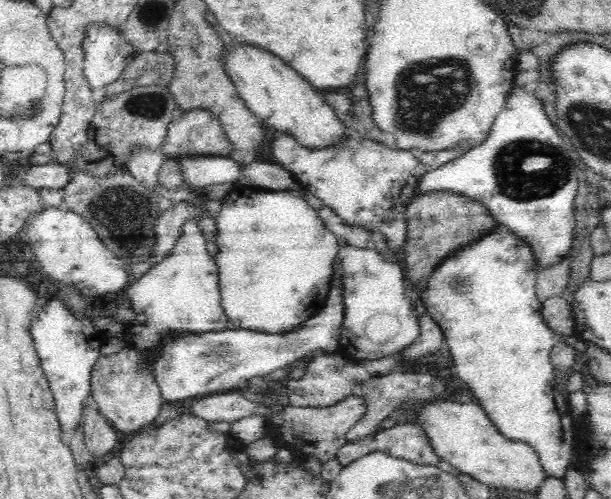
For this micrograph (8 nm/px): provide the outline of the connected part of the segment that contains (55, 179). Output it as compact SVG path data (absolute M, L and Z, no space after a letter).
M52 162L44 165L31 165L31 168L24 176L24 184L37 190L54 188L62 190L72 182L68 173L68 166L59 162Z

